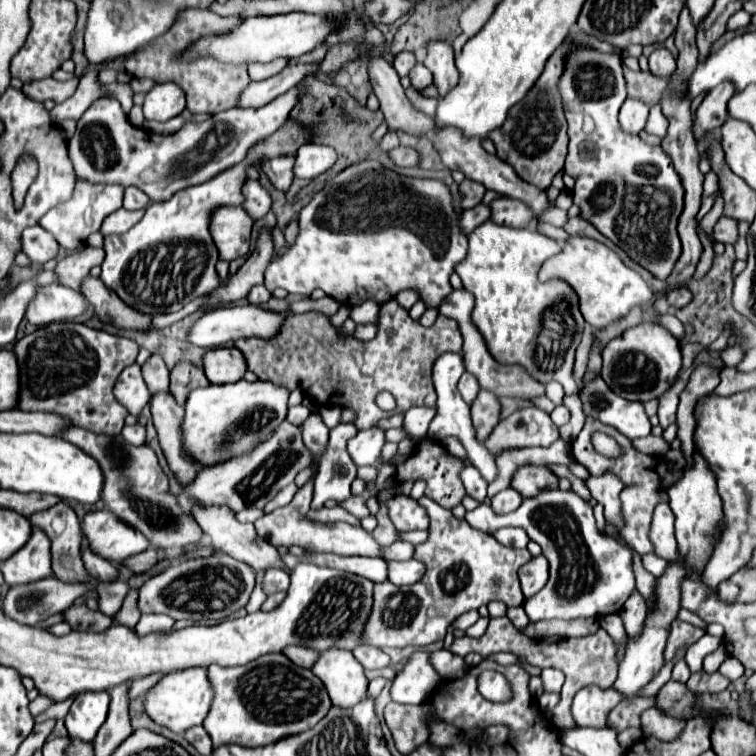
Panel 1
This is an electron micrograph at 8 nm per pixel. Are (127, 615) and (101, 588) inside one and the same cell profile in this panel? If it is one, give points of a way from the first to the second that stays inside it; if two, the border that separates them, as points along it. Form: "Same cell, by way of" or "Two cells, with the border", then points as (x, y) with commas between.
Two cells, with the border (112, 618), (121, 609), (126, 594), (128, 593), (128, 590), (130, 588)

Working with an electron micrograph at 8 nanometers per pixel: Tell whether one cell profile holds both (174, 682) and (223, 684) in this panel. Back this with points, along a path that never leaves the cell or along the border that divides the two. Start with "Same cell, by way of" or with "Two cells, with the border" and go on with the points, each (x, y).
Two cells, with the border (202, 726), (214, 697), (214, 690), (211, 689), (210, 681), (207, 679), (207, 668)

